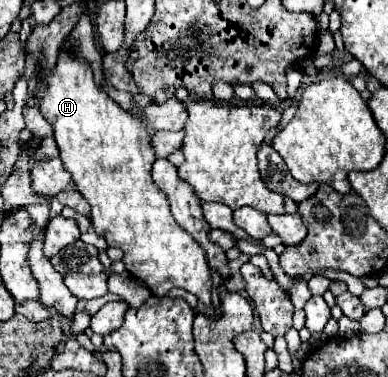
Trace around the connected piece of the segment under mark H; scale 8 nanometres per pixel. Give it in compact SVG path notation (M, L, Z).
M60 51L60 63L54 71L48 71L48 75L44 75L44 81L48 89L42 93L40 111L54 127L54 139L64 169L68 169L76 189L92 207L90 219L94 231L106 239L108 247L120 247L124 251L122 261L126 265L126 271L144 281L152 295L168 295L170 289L178 287L194 293L206 307L212 307L212 281L206 255L200 245L172 219L166 195L154 185L150 177L150 169L156 161L156 155L152 151L150 133L146 125L140 121L140 117L134 117L132 113L124 111L118 103L114 103L94 83L92 69L88 69L86 63L80 63L80 59L68 59L64 51Z

